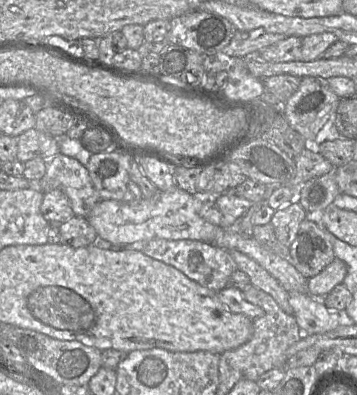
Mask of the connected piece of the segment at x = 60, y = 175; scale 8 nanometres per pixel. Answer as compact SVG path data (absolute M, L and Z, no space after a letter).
M61 153L46 160L47 190L59 189L68 197L74 215L87 218L101 200L89 172L78 160Z

